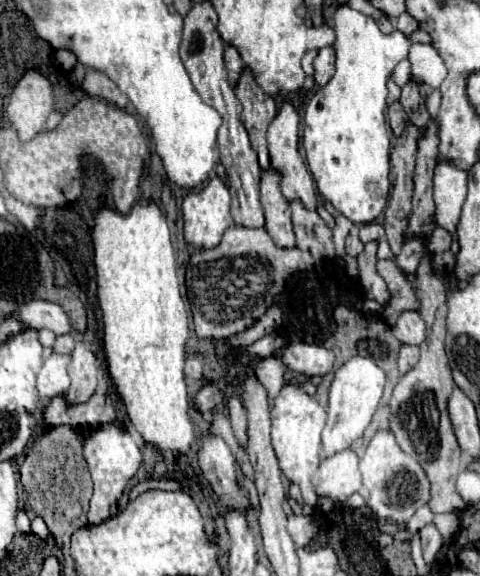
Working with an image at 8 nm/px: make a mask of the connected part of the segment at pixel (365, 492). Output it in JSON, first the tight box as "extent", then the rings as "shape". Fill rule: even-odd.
{"extent":[360,429,430,523],"shape":[[[382,429],[372,437],[370,445],[366,447],[366,453],[360,459],[360,473],[362,473],[360,495],[366,499],[368,507],[382,519],[404,523],[414,515],[418,507],[430,501],[430,483],[424,475],[424,469],[398,447],[390,431]]]}

